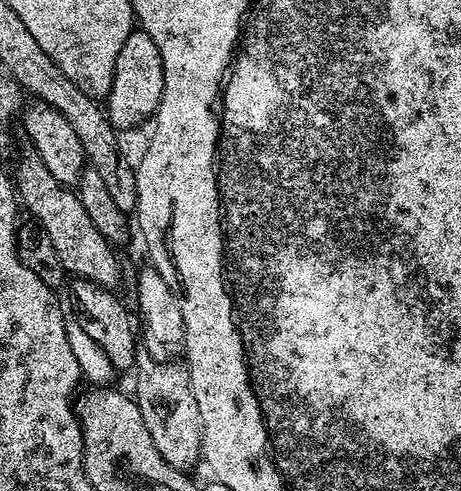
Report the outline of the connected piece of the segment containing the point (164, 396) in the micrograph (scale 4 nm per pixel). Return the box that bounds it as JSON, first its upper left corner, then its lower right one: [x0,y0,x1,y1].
[135,346,203,470]

